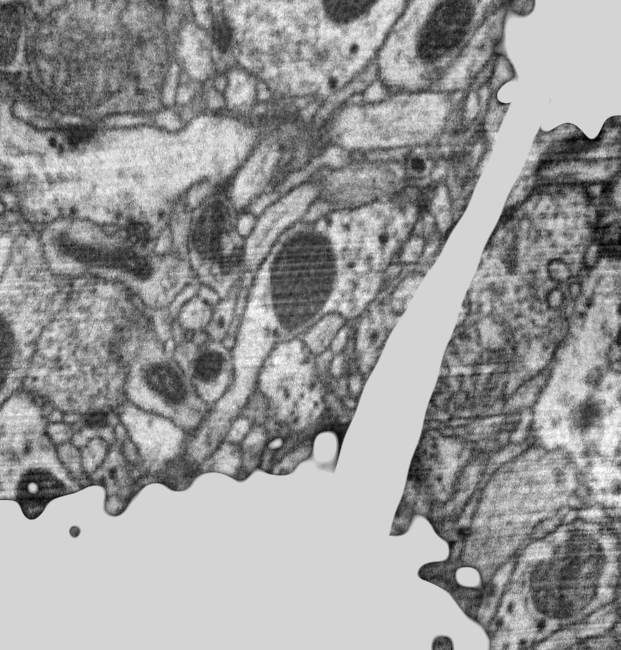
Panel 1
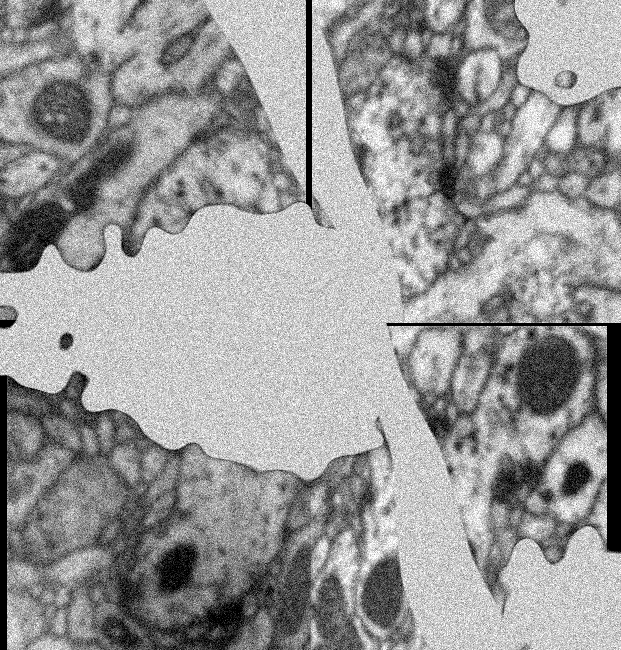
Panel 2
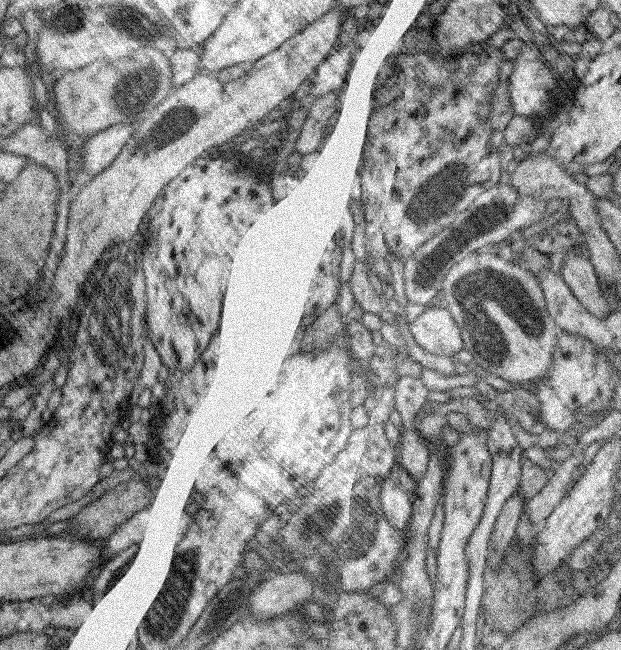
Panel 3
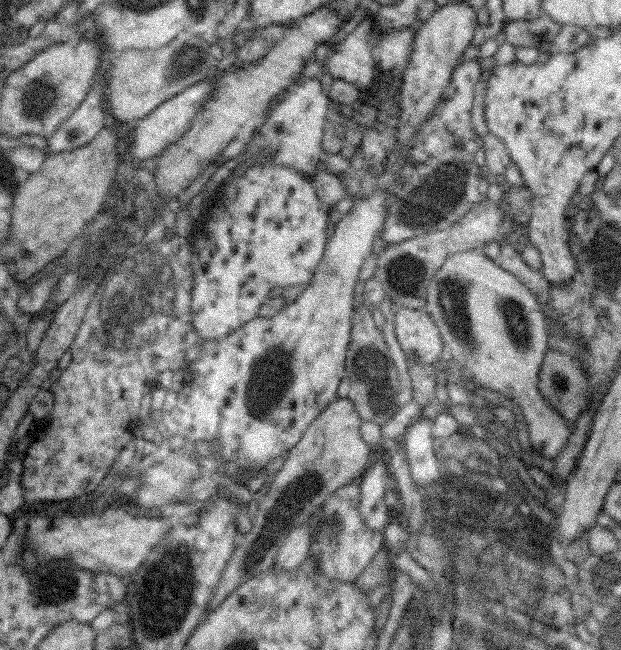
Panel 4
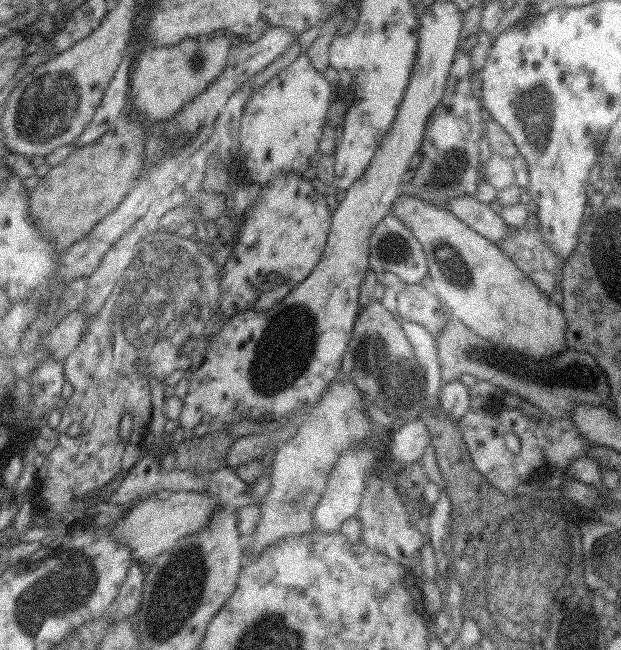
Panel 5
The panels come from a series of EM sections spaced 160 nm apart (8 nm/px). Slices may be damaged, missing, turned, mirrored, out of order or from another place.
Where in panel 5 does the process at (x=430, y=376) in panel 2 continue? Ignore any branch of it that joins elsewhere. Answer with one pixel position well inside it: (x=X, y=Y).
(x=420, y=305)

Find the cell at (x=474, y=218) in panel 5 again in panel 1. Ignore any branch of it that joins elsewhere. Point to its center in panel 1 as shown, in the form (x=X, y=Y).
(x=159, y=440)

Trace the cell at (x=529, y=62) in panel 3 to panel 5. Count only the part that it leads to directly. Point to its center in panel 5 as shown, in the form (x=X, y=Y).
(x=558, y=79)

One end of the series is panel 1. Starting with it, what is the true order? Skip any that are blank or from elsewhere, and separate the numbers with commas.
1, 5, 4, 3, 2

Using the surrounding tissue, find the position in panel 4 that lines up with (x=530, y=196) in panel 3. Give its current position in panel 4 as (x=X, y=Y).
(x=510, y=207)

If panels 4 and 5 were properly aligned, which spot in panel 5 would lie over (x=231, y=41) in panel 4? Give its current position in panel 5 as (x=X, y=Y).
(x=216, y=48)

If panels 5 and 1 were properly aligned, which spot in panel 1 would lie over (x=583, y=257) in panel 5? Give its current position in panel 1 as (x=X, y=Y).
(x=25, y=365)

